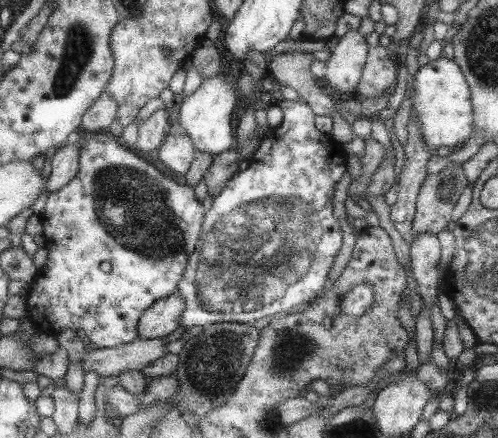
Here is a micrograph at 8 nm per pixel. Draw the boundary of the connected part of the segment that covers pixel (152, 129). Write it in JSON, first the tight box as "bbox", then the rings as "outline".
{"bbox":[134,108,170,153],"outline":[[[164,108],[152,113],[139,125],[138,139],[134,145],[135,149],[146,151],[146,153],[153,149],[160,149],[160,145],[164,143],[166,135],[168,135],[170,123],[168,113]]]}

